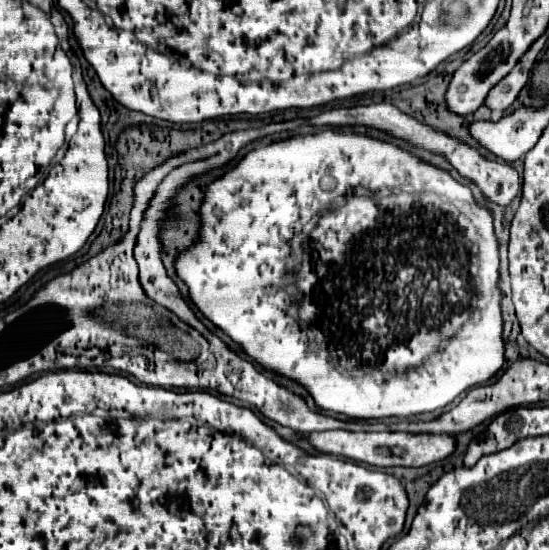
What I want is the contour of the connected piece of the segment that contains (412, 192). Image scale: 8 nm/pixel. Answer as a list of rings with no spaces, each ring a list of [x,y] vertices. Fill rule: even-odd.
[[[323,130],[319,134],[291,136],[287,140],[261,144],[259,148],[255,148],[247,156],[243,156],[237,162],[237,166],[227,170],[221,178],[207,184],[201,208],[199,208],[199,216],[201,216],[199,240],[193,242],[189,248],[181,250],[173,262],[177,276],[189,288],[191,302],[199,308],[199,312],[207,320],[211,320],[219,330],[223,330],[235,344],[239,344],[243,348],[243,352],[247,356],[251,356],[263,368],[275,372],[281,378],[297,381],[301,386],[305,386],[305,390],[311,394],[311,398],[315,400],[315,404],[321,410],[345,414],[353,420],[373,420],[373,418],[389,418],[389,416],[409,418],[409,416],[417,416],[417,414],[425,414],[425,412],[435,412],[435,410],[451,404],[465,390],[491,380],[505,364],[503,314],[501,314],[501,290],[499,290],[499,242],[495,236],[493,216],[491,216],[489,208],[479,206],[475,202],[469,186],[455,180],[449,174],[449,170],[443,170],[439,166],[423,162],[421,158],[417,158],[415,154],[411,154],[405,148],[399,148],[397,144],[391,144],[391,142],[385,142],[385,140],[367,136],[367,134],[343,132],[343,130]],[[340,195],[347,196],[345,202],[334,204],[335,197]],[[313,218],[317,218],[317,224],[311,228],[311,232],[307,236],[303,230],[305,230],[305,224],[309,224]],[[292,241],[302,242],[300,245],[303,246],[301,262],[297,262],[291,272],[291,276],[295,276],[295,280],[291,280],[291,288],[297,298],[295,300],[297,320],[287,316],[287,310],[281,310],[281,286],[287,286],[287,282],[283,280],[283,274],[285,274],[289,246]],[[379,372],[383,376],[387,376],[387,374],[403,374],[403,376],[389,378],[391,380],[389,382],[385,378],[377,378]]]

